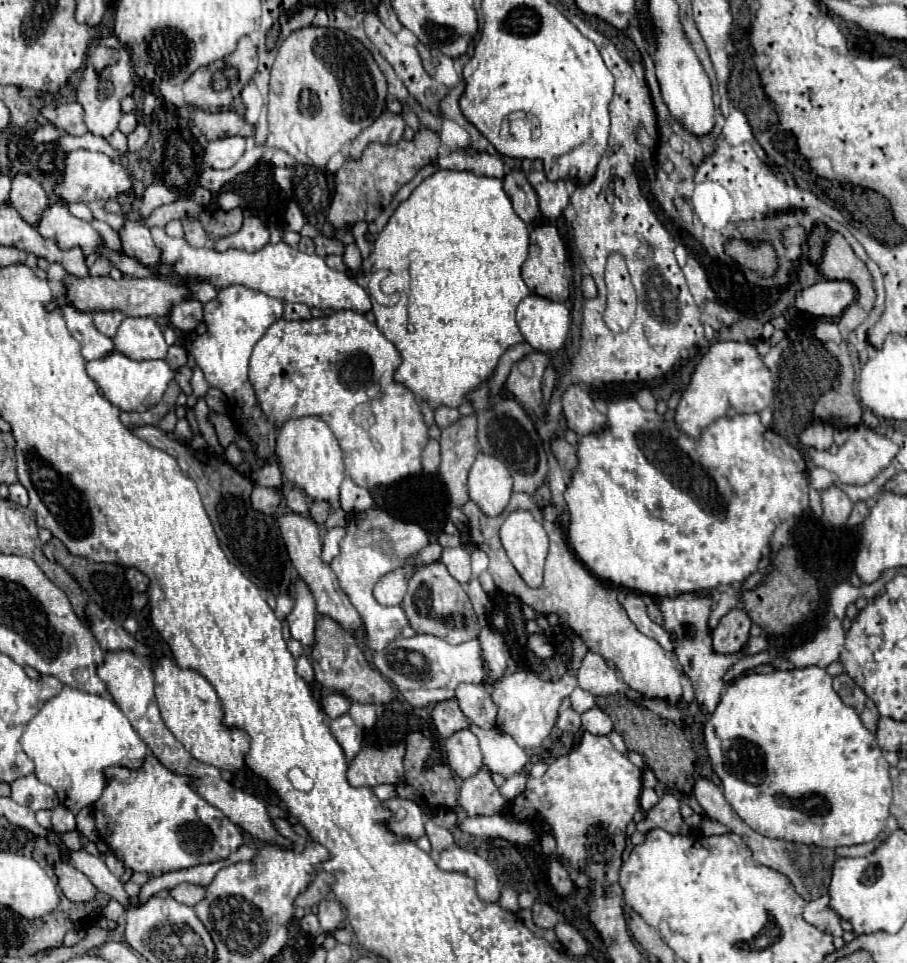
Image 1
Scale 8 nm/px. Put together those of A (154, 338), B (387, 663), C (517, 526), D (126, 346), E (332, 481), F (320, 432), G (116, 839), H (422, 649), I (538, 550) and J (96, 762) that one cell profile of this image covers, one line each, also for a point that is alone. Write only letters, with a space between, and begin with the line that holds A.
A D
B H
C I
E F
G
J

